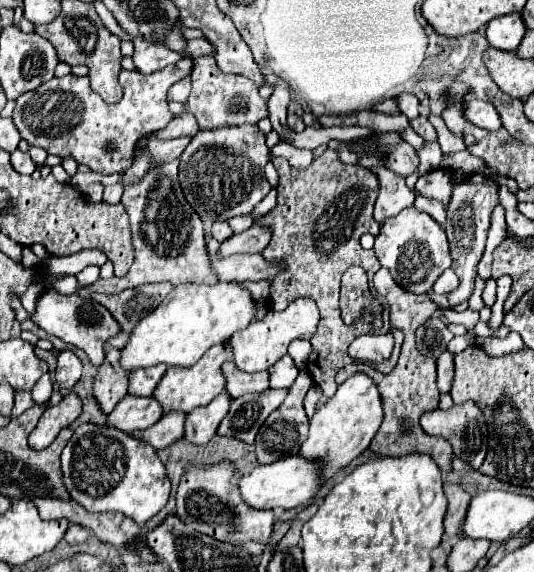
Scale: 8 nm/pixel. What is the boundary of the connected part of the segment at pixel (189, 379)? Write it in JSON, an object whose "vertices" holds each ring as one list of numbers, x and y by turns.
{"vertices":[[222,342,222,344,214,344,208,350,208,354,204,354,204,358,200,358,200,362,196,362,190,368,170,366,154,390,154,396,162,404,164,412,170,412,170,410,190,412,192,408,210,404,226,386,222,364,228,360,232,360,232,346,230,346,230,342]]}

